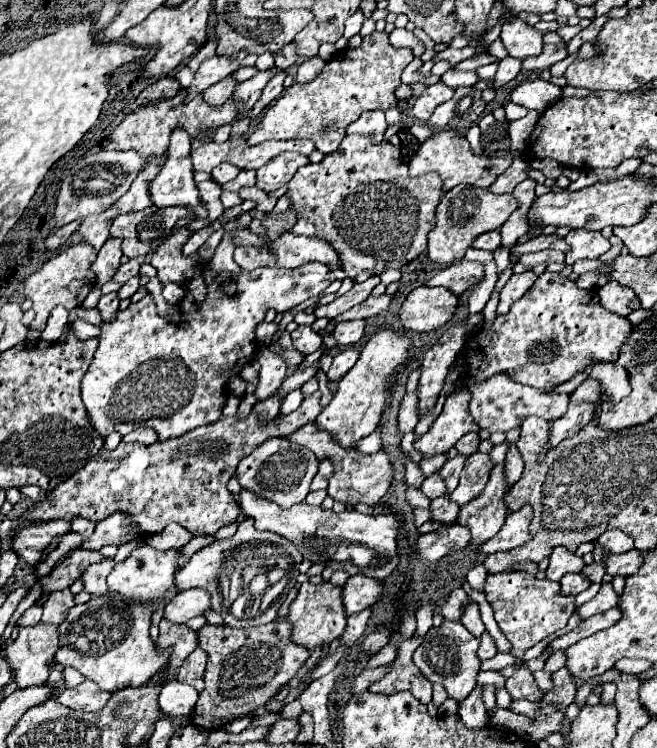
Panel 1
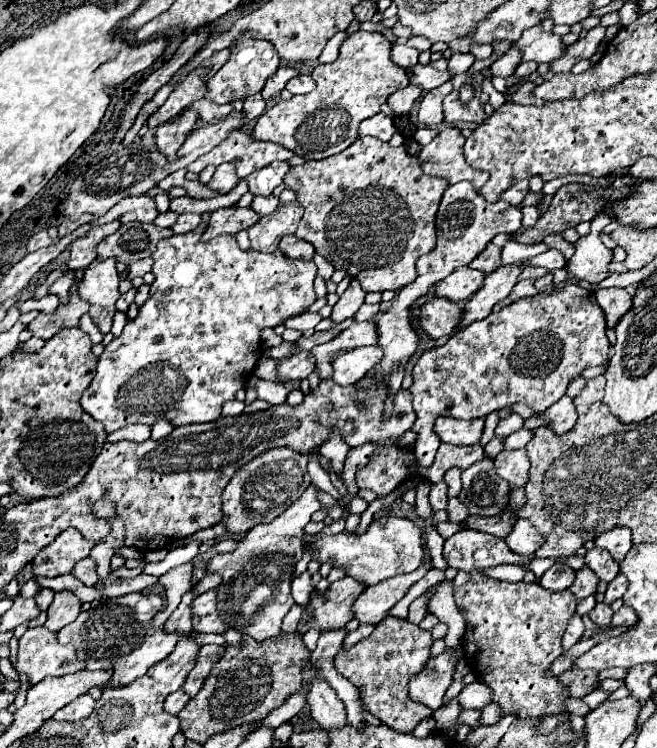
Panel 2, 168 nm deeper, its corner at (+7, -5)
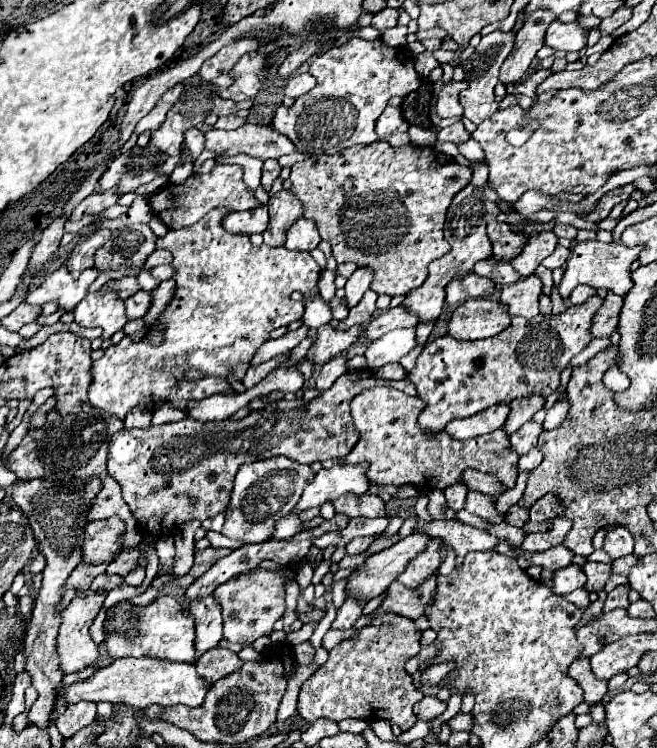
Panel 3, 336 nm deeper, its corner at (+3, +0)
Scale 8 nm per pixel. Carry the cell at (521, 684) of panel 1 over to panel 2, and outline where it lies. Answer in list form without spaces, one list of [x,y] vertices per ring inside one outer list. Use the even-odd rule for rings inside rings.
[[[471,571],[471,579],[453,591],[459,607],[467,611],[467,631],[463,635],[465,659],[477,673],[477,679],[491,687],[493,701],[503,707],[505,713],[517,717],[541,717],[561,713],[563,699],[567,699],[567,689],[559,683],[557,677],[549,675],[549,665],[555,657],[563,653],[561,637],[567,629],[567,621],[575,613],[577,599],[569,591],[549,591],[539,583],[509,583],[491,579],[481,571]]]

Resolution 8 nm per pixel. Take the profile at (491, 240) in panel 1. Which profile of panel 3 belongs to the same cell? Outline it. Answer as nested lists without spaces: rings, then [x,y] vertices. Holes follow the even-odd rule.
[[[481,260],[475,270],[475,274],[483,276],[483,278],[489,278],[493,280],[495,284],[501,284],[501,286],[509,286],[509,284],[515,284],[521,276],[519,272],[509,264],[509,262],[497,262],[497,260]]]

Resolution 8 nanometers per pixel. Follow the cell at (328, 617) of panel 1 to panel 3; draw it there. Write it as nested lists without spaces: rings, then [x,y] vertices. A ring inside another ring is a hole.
[[[415,532],[395,546],[369,556],[367,562],[351,574],[347,592],[361,592],[361,596],[365,596],[365,602],[383,594],[389,584],[395,582],[397,576],[407,568],[407,564],[427,548],[427,542],[427,534]]]

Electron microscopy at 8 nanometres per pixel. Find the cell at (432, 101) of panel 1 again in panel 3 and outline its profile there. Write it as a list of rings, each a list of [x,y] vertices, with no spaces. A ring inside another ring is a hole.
[[[451,82],[449,86],[443,86],[439,100],[437,100],[437,114],[439,118],[457,118],[463,116],[463,106],[459,104],[459,92],[469,88],[465,82]]]

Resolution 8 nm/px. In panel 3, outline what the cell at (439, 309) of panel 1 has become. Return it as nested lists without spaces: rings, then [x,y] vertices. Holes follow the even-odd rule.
[[[467,300],[461,304],[449,322],[449,334],[461,340],[491,338],[511,324],[507,306],[497,300]]]

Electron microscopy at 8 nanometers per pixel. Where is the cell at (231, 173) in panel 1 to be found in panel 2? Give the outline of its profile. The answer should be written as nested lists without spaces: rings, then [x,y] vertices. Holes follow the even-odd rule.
[[[223,163],[223,165],[217,167],[213,179],[209,181],[209,187],[215,189],[215,191],[219,191],[219,193],[227,193],[227,191],[231,191],[237,183],[239,183],[239,177],[237,177],[233,165]]]

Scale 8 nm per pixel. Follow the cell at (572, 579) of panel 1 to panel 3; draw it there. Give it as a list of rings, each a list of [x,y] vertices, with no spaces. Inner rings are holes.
[[[585,562],[583,572],[587,574],[587,584],[585,590],[589,592],[601,592],[611,576],[611,566],[601,564],[601,562]]]

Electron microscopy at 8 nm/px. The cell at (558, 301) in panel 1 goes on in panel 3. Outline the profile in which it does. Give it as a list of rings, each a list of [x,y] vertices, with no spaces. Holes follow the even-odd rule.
[[[593,296],[581,306],[569,306],[559,318],[525,320],[513,318],[513,324],[501,332],[501,336],[485,340],[455,340],[441,336],[425,344],[415,368],[409,372],[409,380],[415,384],[419,398],[427,402],[427,408],[419,416],[421,428],[429,432],[441,432],[447,422],[455,418],[473,416],[493,404],[509,404],[515,398],[525,396],[549,396],[559,386],[559,374],[569,360],[579,354],[589,342],[589,324],[603,298]]]

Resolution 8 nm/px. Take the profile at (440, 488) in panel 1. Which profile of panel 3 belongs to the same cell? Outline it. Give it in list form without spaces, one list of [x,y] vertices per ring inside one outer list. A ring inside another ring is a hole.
[[[453,484],[449,488],[445,488],[445,498],[447,498],[447,506],[453,510],[461,510],[465,506],[465,498],[467,498],[467,486],[465,484]]]

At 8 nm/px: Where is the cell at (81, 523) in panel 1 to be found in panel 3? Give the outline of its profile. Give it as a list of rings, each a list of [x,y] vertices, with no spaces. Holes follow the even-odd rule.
[[[207,548],[203,552],[197,552],[195,554],[195,564],[191,568],[191,576],[203,576],[203,572],[207,572],[207,568],[219,560],[219,558],[225,557],[231,553],[231,550],[228,548]]]

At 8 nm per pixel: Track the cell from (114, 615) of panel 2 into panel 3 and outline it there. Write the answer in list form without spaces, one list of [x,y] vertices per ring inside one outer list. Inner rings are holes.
[[[159,596],[151,606],[133,606],[129,602],[119,602],[115,606],[117,618],[113,620],[113,632],[107,636],[103,646],[113,658],[141,658],[141,656],[157,656],[161,660],[177,660],[195,664],[195,622],[193,616],[183,610],[183,606],[169,598]]]

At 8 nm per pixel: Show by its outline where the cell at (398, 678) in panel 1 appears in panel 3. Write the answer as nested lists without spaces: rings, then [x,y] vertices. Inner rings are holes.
[[[375,610],[371,622],[365,628],[359,628],[355,638],[337,644],[333,652],[329,652],[327,664],[301,686],[297,706],[299,716],[307,722],[319,718],[329,718],[333,722],[361,718],[373,722],[383,718],[397,724],[403,732],[409,730],[417,722],[413,706],[423,694],[411,684],[411,676],[405,672],[405,662],[419,654],[419,638],[421,630],[413,620],[393,612]]]

